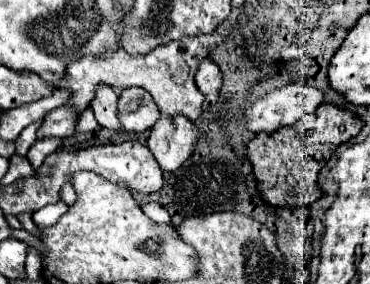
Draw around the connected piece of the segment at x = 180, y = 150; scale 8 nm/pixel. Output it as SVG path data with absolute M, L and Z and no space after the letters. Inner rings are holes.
M162 116L156 126L152 126L148 148L164 172L176 172L192 156L198 136L196 126L184 116Z

